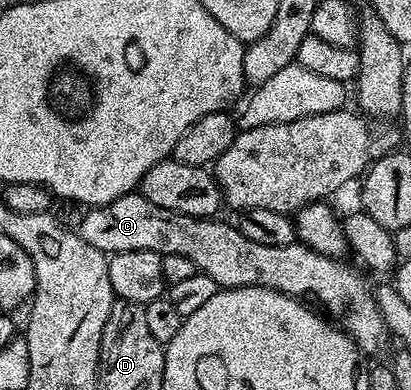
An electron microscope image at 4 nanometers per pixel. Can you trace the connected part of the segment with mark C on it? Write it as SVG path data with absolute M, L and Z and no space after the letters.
M130 194L115 198L115 202L98 204L90 207L89 212L81 220L79 235L82 240L91 242L95 250L106 254L122 252L123 250L151 250L162 256L167 254L183 254L183 258L191 258L198 272L207 274L216 282L218 289L226 288L270 288L275 294L283 293L293 296L299 302L304 302L314 309L320 310L342 332L349 333L362 353L377 352L385 344L387 329L385 319L377 305L374 289L352 268L344 264L344 259L327 254L319 254L300 242L287 246L263 246L263 242L251 242L247 234L243 234L232 223L224 224L221 218L206 218L204 216L188 216L175 210L163 210L163 206L155 206L155 202L147 202L140 194Z

